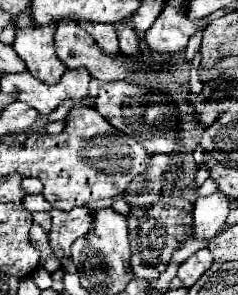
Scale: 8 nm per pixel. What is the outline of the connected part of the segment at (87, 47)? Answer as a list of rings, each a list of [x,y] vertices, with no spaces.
[[[63,21],[57,25],[55,53],[63,59],[63,63],[69,69],[85,67],[87,71],[91,71],[95,79],[105,83],[125,79],[129,71],[137,69],[135,59],[127,59],[123,55],[105,55],[91,39],[91,35],[85,31],[85,27],[73,21]]]

